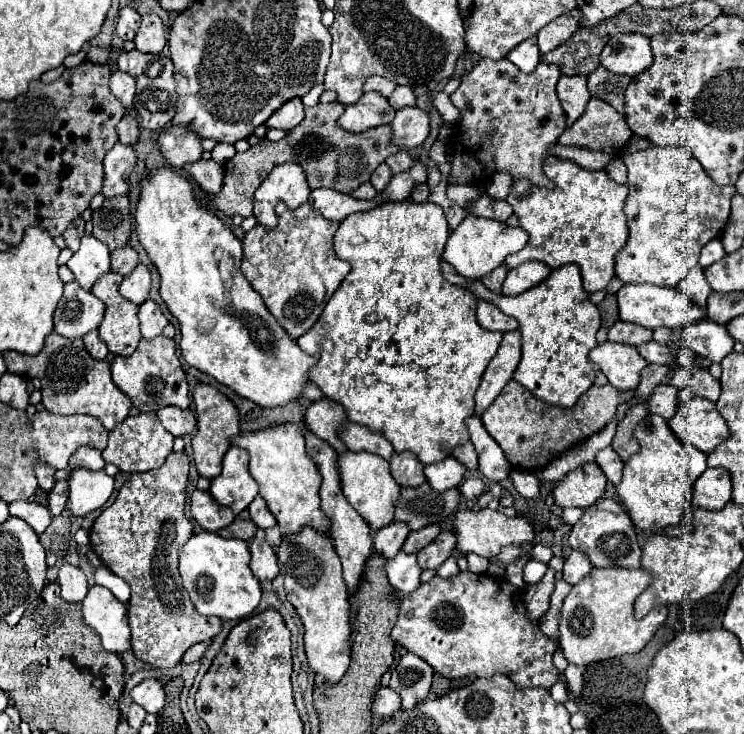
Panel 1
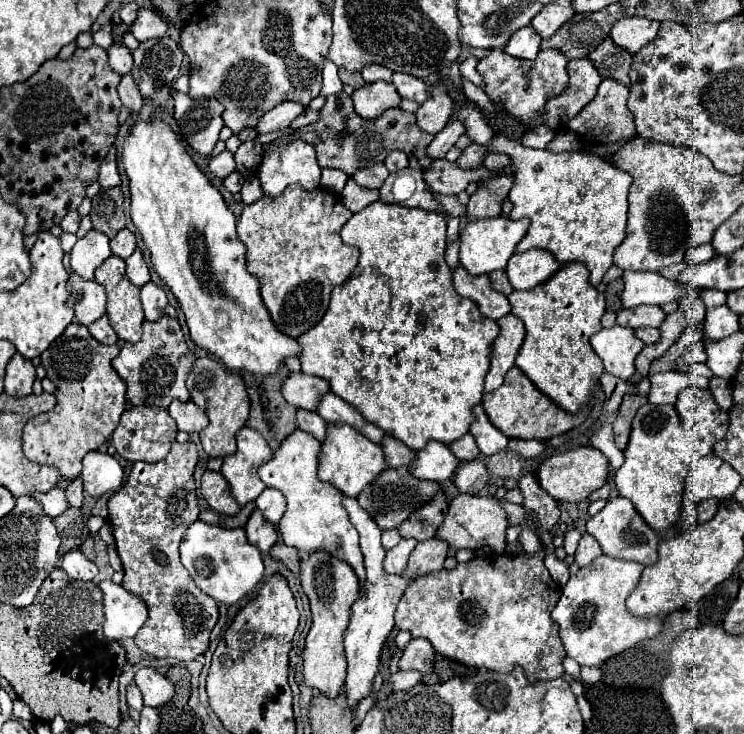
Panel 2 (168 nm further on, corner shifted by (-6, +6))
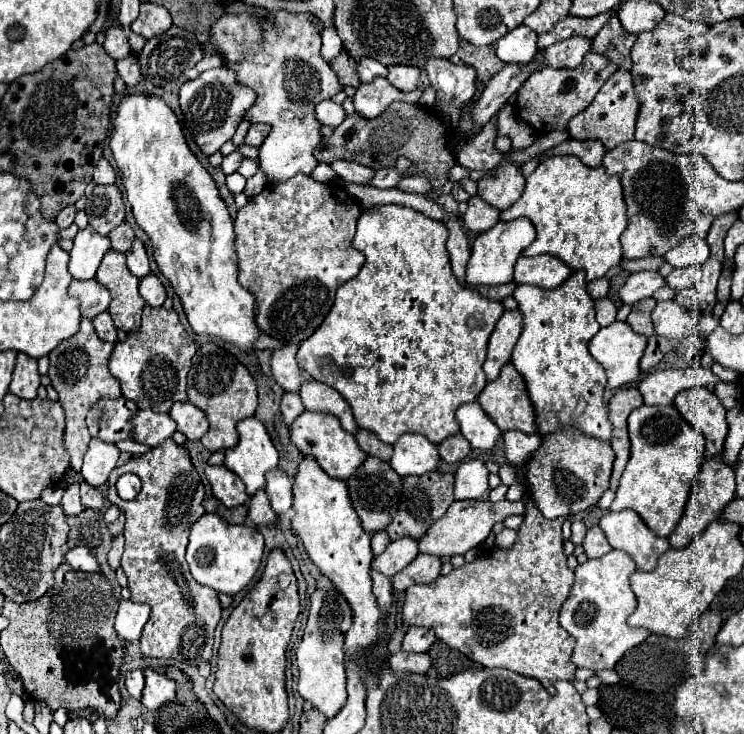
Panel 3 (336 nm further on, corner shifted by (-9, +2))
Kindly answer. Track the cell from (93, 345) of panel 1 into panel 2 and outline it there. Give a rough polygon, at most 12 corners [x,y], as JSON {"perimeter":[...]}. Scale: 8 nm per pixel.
{"perimeter":[[106,316],[88,326],[98,342],[116,344],[118,336]]}

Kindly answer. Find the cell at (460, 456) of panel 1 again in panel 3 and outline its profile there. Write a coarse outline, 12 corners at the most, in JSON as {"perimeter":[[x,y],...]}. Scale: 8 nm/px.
{"perimeter":[[461,434],[445,438],[437,446],[445,462],[461,462],[471,446]]}

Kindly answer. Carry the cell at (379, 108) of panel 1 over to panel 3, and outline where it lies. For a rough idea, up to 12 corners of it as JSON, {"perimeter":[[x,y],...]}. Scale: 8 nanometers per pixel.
{"perimeter":[[377,76],[353,96],[357,114],[375,118],[393,100],[417,102],[421,90],[401,92]]}

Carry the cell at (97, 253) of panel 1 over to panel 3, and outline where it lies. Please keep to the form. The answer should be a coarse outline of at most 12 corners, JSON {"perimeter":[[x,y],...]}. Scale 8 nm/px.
{"perimeter":[[79,230],[69,254],[71,276],[91,280],[109,238]]}

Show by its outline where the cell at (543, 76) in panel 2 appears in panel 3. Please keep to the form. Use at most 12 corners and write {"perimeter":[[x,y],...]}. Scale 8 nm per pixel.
{"perimeter":[[573,36],[545,50],[553,68],[579,66],[593,38]]}

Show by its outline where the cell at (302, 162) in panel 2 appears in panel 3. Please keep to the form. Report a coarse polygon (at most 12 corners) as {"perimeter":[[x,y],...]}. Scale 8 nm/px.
{"perimeter":[[225,14],[213,42],[269,122],[259,167],[317,166],[315,106],[343,86],[309,14]]}

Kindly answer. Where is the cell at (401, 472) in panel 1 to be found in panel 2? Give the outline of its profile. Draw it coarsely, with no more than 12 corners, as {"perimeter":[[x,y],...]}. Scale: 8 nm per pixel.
{"perimeter":[[388,434],[382,440],[390,468],[410,466],[416,452]]}

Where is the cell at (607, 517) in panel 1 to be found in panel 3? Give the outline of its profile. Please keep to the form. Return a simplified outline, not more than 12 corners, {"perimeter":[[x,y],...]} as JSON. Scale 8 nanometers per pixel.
{"perimeter":[[633,510],[607,512],[599,526],[611,548],[639,570],[669,550]]}

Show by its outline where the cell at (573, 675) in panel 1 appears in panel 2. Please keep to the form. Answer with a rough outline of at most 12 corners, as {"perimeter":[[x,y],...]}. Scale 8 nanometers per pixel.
{"perimeter":[[580,668],[584,684],[596,684],[600,680],[600,668]]}

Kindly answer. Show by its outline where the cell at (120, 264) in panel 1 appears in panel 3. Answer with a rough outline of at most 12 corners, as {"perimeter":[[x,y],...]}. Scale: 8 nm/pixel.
{"perimeter":[[127,222],[109,234],[113,250],[127,252],[135,232]]}

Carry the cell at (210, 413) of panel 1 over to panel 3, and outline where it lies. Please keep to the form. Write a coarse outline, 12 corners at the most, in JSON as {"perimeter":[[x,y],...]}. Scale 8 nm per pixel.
{"perimeter":[[203,344],[189,402],[209,420],[201,444],[231,448],[257,410],[257,382],[225,348]]}

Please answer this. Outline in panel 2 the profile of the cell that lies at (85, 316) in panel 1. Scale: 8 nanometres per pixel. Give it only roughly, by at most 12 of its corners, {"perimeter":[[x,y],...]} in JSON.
{"perimeter":[[72,274],[66,304],[90,326],[106,314],[106,290]]}

